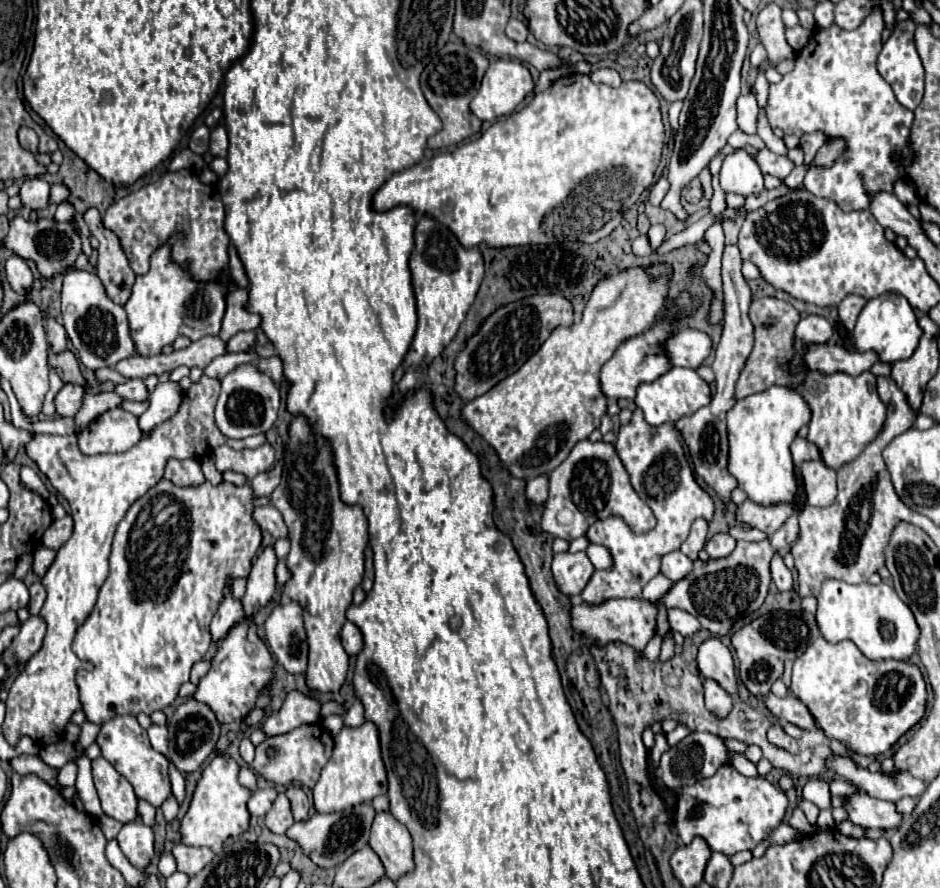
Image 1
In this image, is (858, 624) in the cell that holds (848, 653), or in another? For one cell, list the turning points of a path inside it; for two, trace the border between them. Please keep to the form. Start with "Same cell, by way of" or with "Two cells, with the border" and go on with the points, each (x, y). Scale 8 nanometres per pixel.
Two cells, with the border (821, 637), (824, 637), (830, 644), (838, 644), (842, 640), (851, 640), (866, 658), (873, 661), (910, 661)

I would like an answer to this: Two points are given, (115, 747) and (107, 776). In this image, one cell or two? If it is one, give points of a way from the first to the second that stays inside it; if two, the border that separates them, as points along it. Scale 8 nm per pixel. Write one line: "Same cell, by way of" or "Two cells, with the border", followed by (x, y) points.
Two cells, with the border (101, 755), (132, 784), (132, 788), (139, 800)

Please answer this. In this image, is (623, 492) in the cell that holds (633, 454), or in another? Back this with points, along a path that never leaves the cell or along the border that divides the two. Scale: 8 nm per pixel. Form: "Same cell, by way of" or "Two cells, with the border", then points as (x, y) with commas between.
Two cells, with the border (654, 518), (654, 513), (650, 510), (650, 507), (632, 488), (628, 473), (624, 468), (624, 463), (615, 451), (613, 443)

